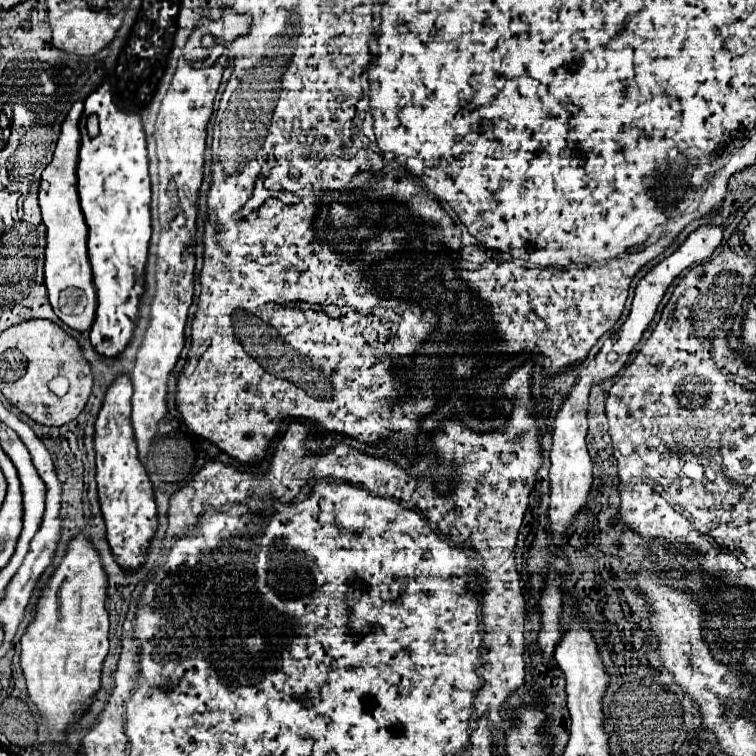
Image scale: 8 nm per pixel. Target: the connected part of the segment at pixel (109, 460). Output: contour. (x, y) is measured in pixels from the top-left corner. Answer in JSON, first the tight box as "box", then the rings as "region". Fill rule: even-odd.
{"box":[95,374,157,570],"region":[[[129,374],[115,376],[113,384],[107,388],[101,412],[95,422],[95,452],[97,452],[97,490],[99,504],[107,524],[109,546],[125,566],[125,570],[137,570],[145,560],[149,540],[157,530],[157,510],[153,500],[153,486],[149,482],[147,470],[143,468],[137,452],[137,442],[131,426],[131,394],[133,384]]]}

